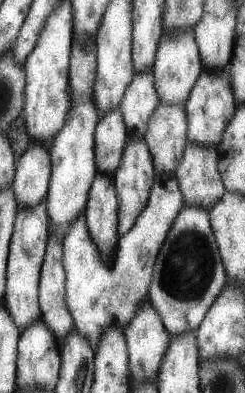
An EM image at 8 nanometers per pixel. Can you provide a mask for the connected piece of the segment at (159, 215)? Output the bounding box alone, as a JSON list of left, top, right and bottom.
[62,172,183,347]

